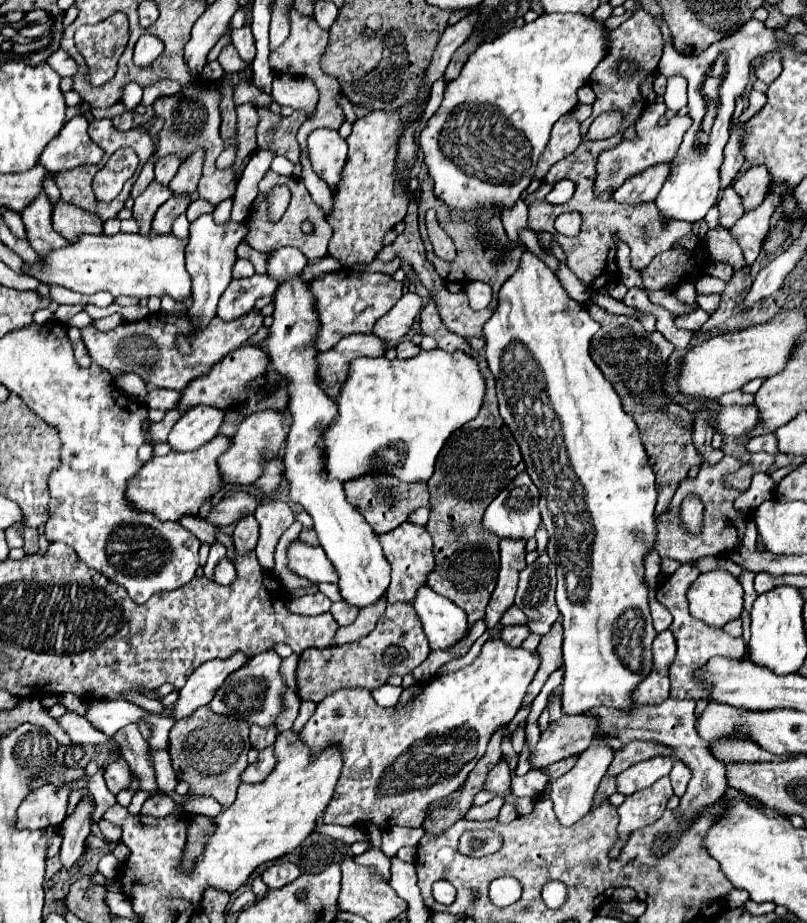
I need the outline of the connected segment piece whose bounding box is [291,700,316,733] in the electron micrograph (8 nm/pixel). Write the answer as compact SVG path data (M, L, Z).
M301 700L299 714L291 729L292 732L299 733L306 724L306 722L314 714L315 709L316 709L316 703L312 701Z

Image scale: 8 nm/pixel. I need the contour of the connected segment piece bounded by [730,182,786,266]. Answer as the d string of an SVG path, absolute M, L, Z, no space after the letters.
M778 182L778 184L766 194L764 202L762 202L758 208L746 212L744 218L740 218L740 220L730 228L732 236L736 236L736 240L738 240L738 244L740 244L740 248L742 248L742 252L744 252L744 260L746 260L748 266L752 266L752 262L754 262L754 260L758 258L758 254L760 254L760 240L764 240L766 232L770 230L770 218L772 218L776 206L778 206L778 202L780 202L780 194L782 194L784 188L786 188L786 184L784 184L784 182Z

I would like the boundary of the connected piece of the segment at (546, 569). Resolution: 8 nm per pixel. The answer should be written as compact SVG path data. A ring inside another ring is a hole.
M540 550L538 554L538 560L526 566L520 574L516 606L528 616L530 632L546 634L560 616L554 600L556 566L546 550Z

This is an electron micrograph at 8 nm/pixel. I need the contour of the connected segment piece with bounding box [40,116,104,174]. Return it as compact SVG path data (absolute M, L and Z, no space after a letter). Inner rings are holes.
M74 116L42 152L40 164L48 172L72 170L84 164L98 164L104 156L104 150L96 148L88 136L88 120Z

